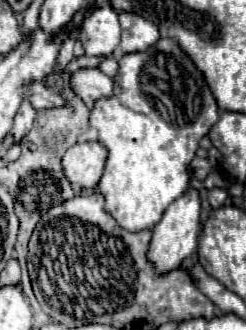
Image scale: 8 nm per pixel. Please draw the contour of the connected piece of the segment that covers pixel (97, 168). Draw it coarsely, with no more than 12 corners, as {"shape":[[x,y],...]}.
{"shape":[[99,141],[77,143],[63,155],[73,187],[97,187],[107,151]]}

